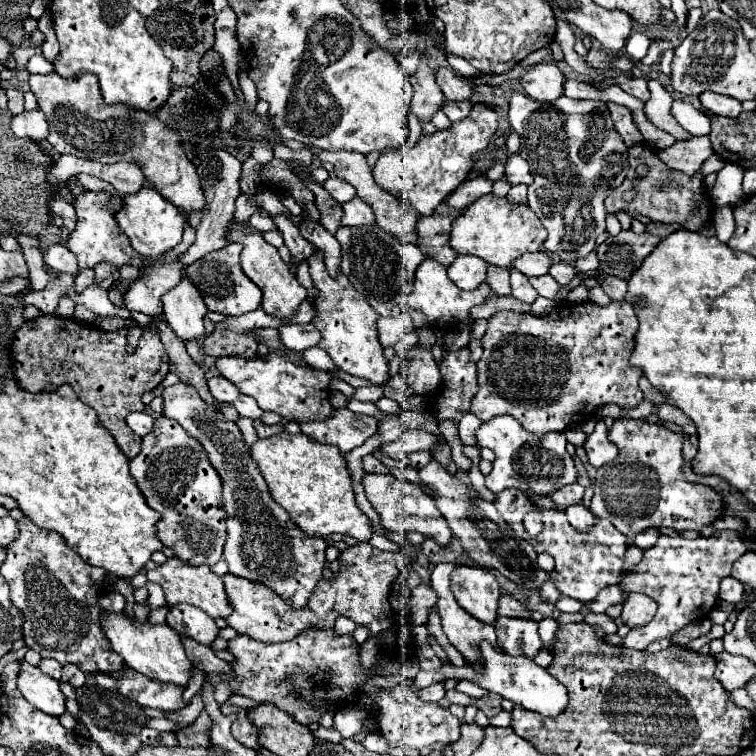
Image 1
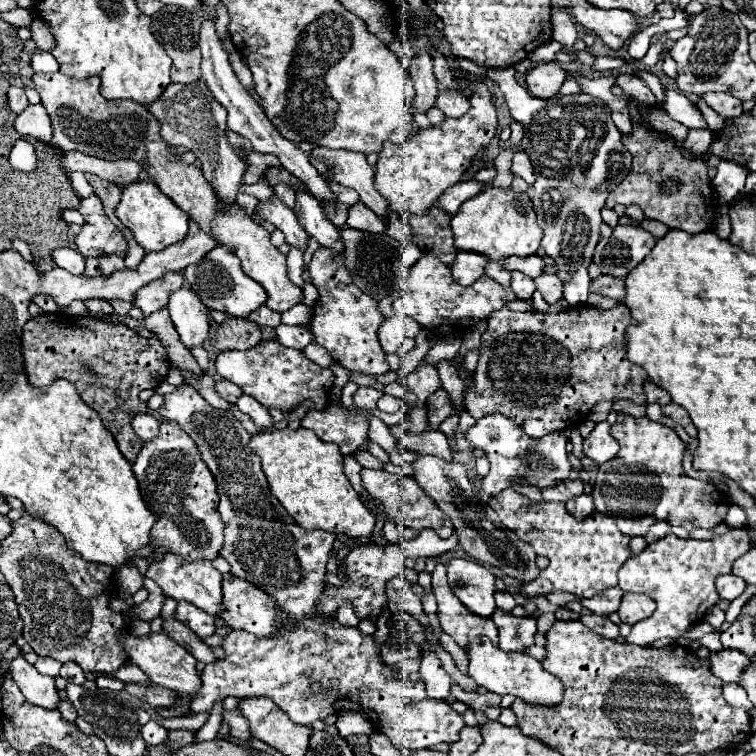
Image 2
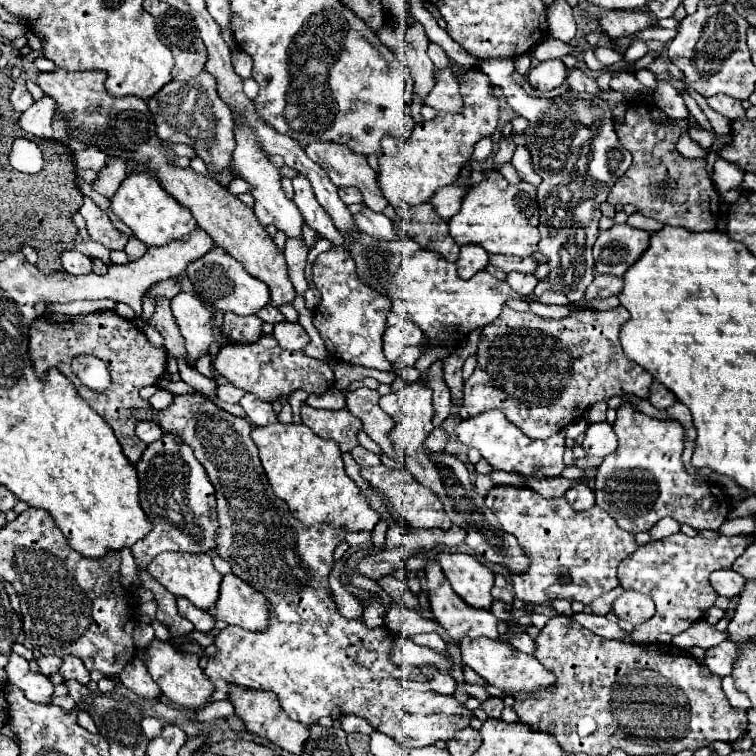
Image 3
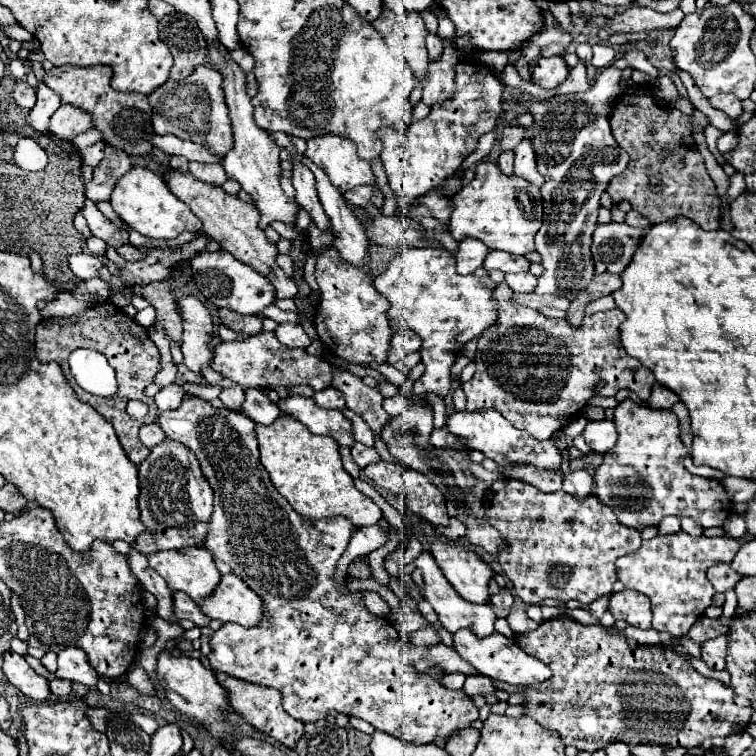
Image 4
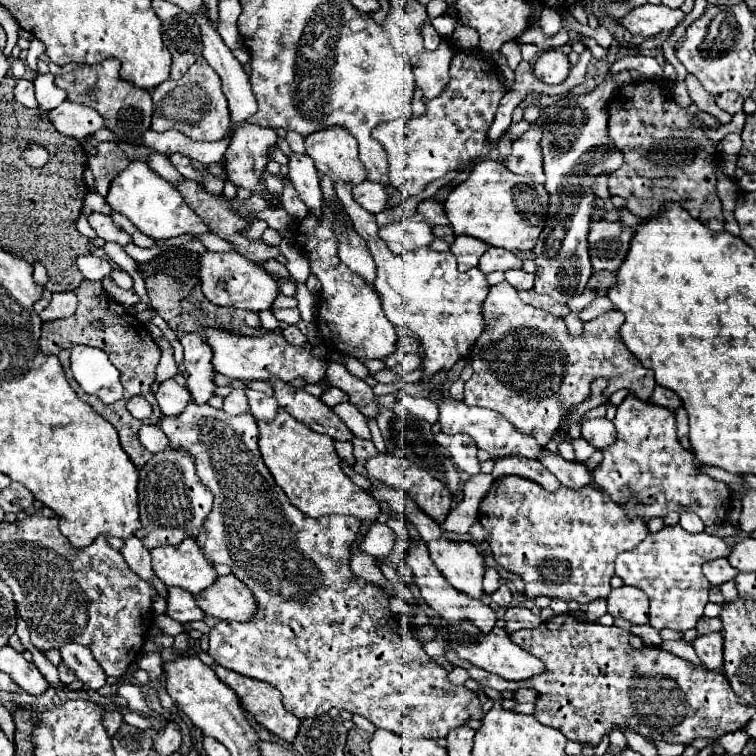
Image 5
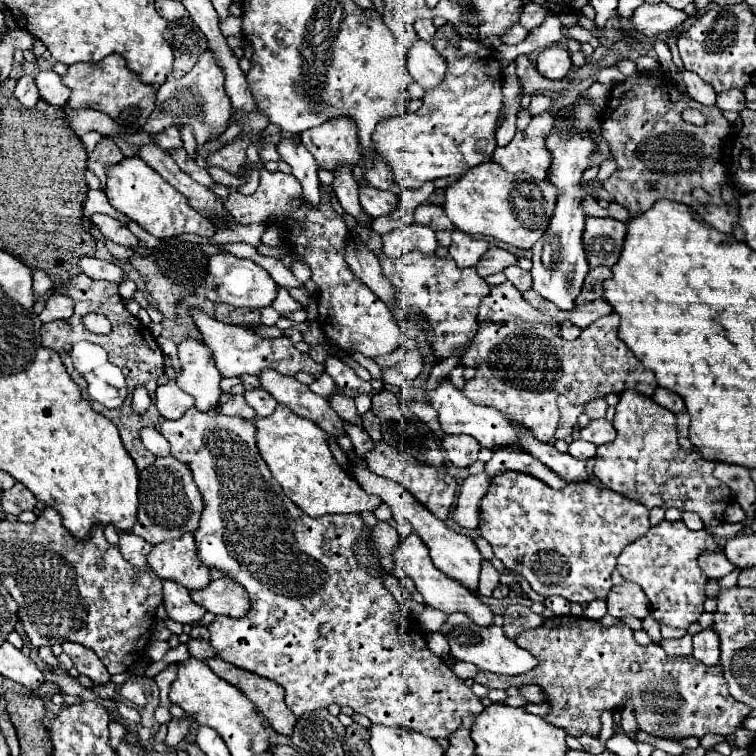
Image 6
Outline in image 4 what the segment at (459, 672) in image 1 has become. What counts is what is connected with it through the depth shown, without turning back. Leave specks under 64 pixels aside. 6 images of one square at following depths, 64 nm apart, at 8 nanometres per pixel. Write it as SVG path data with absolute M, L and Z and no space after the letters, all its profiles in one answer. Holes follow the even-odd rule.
M458 630L454 634L454 646L456 646L456 652L466 662L470 662L480 674L484 674L496 682L504 682L504 684L512 684L512 686L534 686L552 676L552 672L546 664L542 664L534 656L526 654L516 642L508 640L506 636L502 636L498 632L494 632L492 636L486 636L486 638L476 638L476 636L472 636L470 630Z

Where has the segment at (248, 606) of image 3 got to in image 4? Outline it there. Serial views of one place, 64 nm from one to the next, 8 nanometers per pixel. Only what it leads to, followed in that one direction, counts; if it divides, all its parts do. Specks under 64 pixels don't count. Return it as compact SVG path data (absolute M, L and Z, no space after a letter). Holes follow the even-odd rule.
M234 574L222 576L216 592L212 592L212 596L208 596L200 608L210 618L220 622L234 622L246 628L260 624L264 616L264 604L260 596Z

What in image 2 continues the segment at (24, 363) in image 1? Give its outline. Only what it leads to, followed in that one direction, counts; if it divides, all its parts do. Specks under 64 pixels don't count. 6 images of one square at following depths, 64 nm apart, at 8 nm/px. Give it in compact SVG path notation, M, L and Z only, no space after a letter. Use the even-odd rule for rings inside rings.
M42 313L28 320L20 342L24 372L30 378L30 384L34 388L44 388L60 378L70 380L80 398L100 414L102 424L112 432L120 452L130 462L136 460L144 442L132 430L130 420L140 412L148 412L148 404L142 402L138 394L146 388L156 388L164 382L170 370L170 362L160 340L152 338L150 344L146 338L140 340L140 336L128 326L110 324L94 316L69 320L62 313ZM84 366L94 372L92 380L84 374Z

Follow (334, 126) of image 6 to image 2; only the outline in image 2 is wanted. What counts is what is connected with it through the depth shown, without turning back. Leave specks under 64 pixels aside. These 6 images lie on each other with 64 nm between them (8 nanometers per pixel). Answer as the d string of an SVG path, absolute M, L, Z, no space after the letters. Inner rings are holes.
M316 146L310 152L312 158L318 158L320 162L330 164L332 168L338 168L338 172L332 172L332 178L342 184L350 186L358 192L360 200L376 214L382 216L382 220L388 222L388 200L374 188L374 170L366 162L366 154L362 152L350 152L350 150L332 150L324 146Z

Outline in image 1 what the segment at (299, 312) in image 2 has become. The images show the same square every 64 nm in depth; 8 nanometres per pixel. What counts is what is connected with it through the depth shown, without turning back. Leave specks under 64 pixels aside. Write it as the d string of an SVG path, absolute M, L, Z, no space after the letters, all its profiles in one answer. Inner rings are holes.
M304 300L304 302L300 304L300 310L294 314L294 324L296 324L296 322L310 322L314 316L316 316L314 304L312 304L310 300Z

